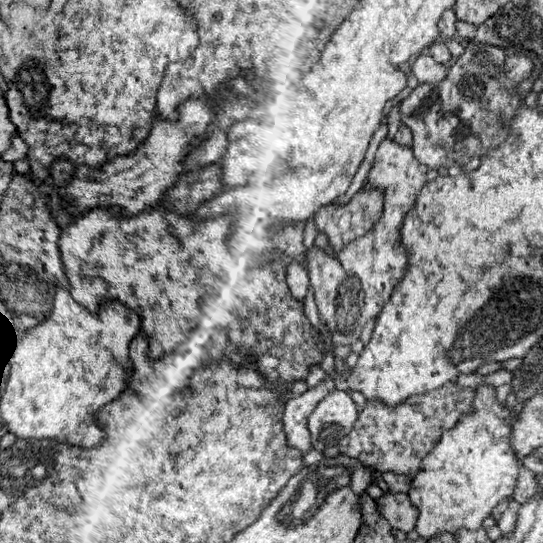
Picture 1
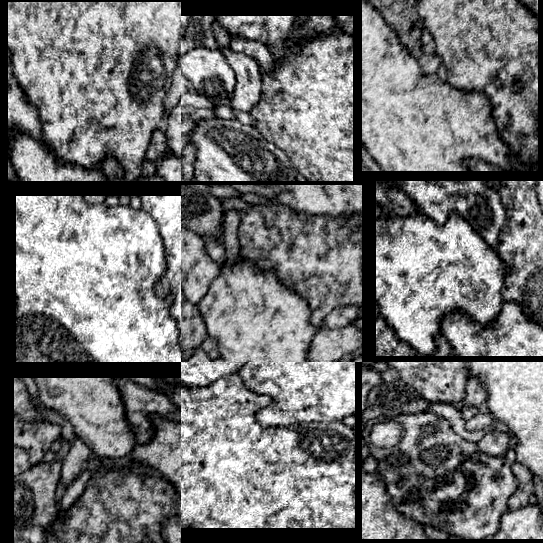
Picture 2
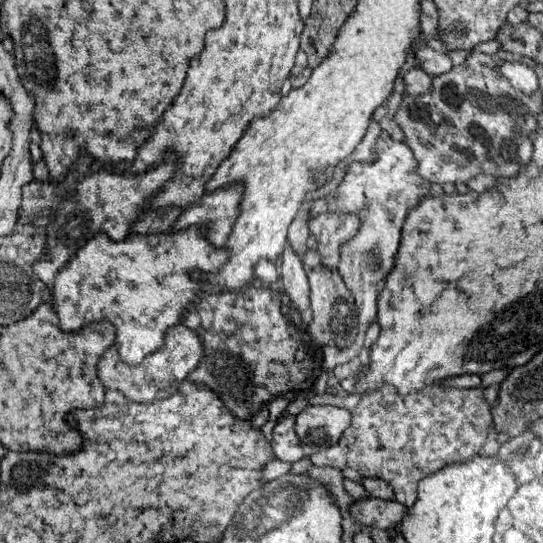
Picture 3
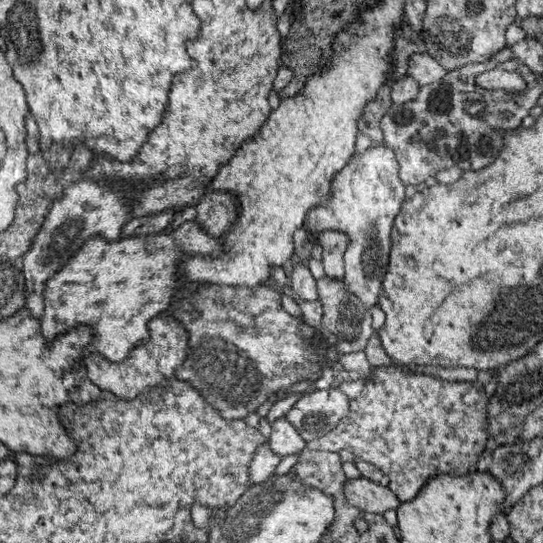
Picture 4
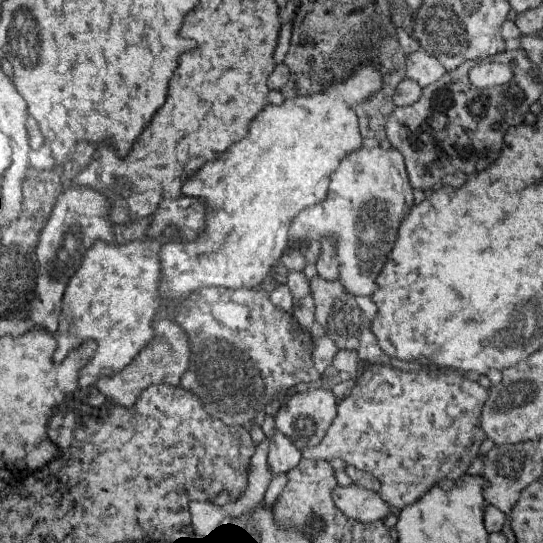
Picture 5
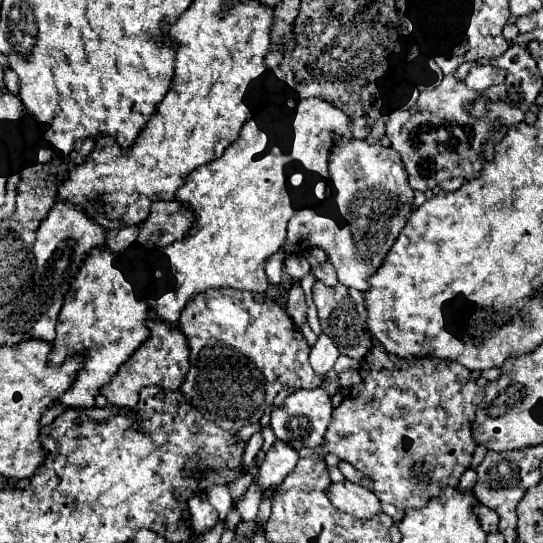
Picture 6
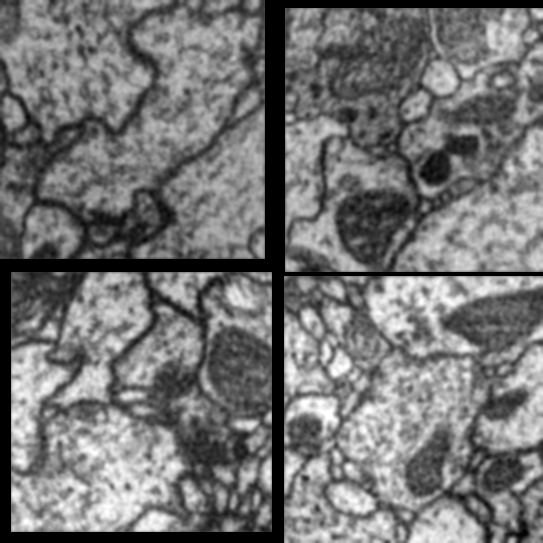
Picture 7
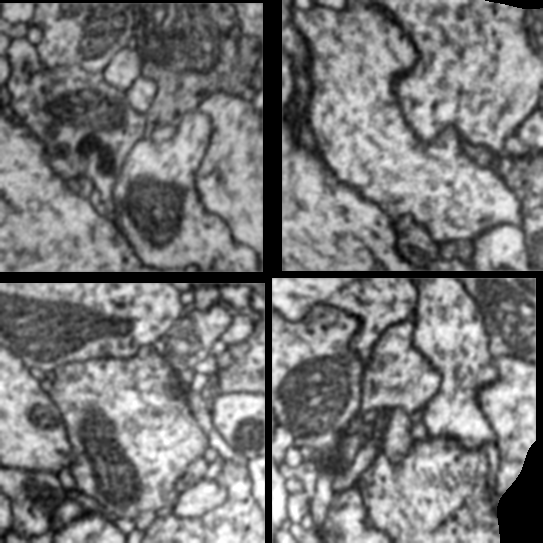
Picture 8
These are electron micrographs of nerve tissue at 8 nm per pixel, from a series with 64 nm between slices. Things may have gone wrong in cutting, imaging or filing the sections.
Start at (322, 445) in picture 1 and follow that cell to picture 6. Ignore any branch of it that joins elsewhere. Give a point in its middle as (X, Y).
(301, 422)

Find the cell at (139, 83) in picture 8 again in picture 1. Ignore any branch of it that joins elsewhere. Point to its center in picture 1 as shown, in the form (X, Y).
(424, 67)

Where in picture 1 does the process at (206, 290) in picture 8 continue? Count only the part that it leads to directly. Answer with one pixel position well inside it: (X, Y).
(360, 216)

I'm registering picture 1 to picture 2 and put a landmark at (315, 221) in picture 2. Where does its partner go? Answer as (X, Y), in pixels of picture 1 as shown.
(416, 397)

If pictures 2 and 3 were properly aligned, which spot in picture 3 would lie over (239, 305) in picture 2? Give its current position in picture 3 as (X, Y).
(482, 480)

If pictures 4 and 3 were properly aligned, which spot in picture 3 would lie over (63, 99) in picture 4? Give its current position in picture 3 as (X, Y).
(70, 102)

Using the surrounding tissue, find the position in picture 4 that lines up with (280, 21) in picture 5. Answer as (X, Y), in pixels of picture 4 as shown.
(274, 31)

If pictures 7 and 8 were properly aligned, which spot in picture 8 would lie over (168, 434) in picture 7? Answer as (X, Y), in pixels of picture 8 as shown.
(376, 456)

